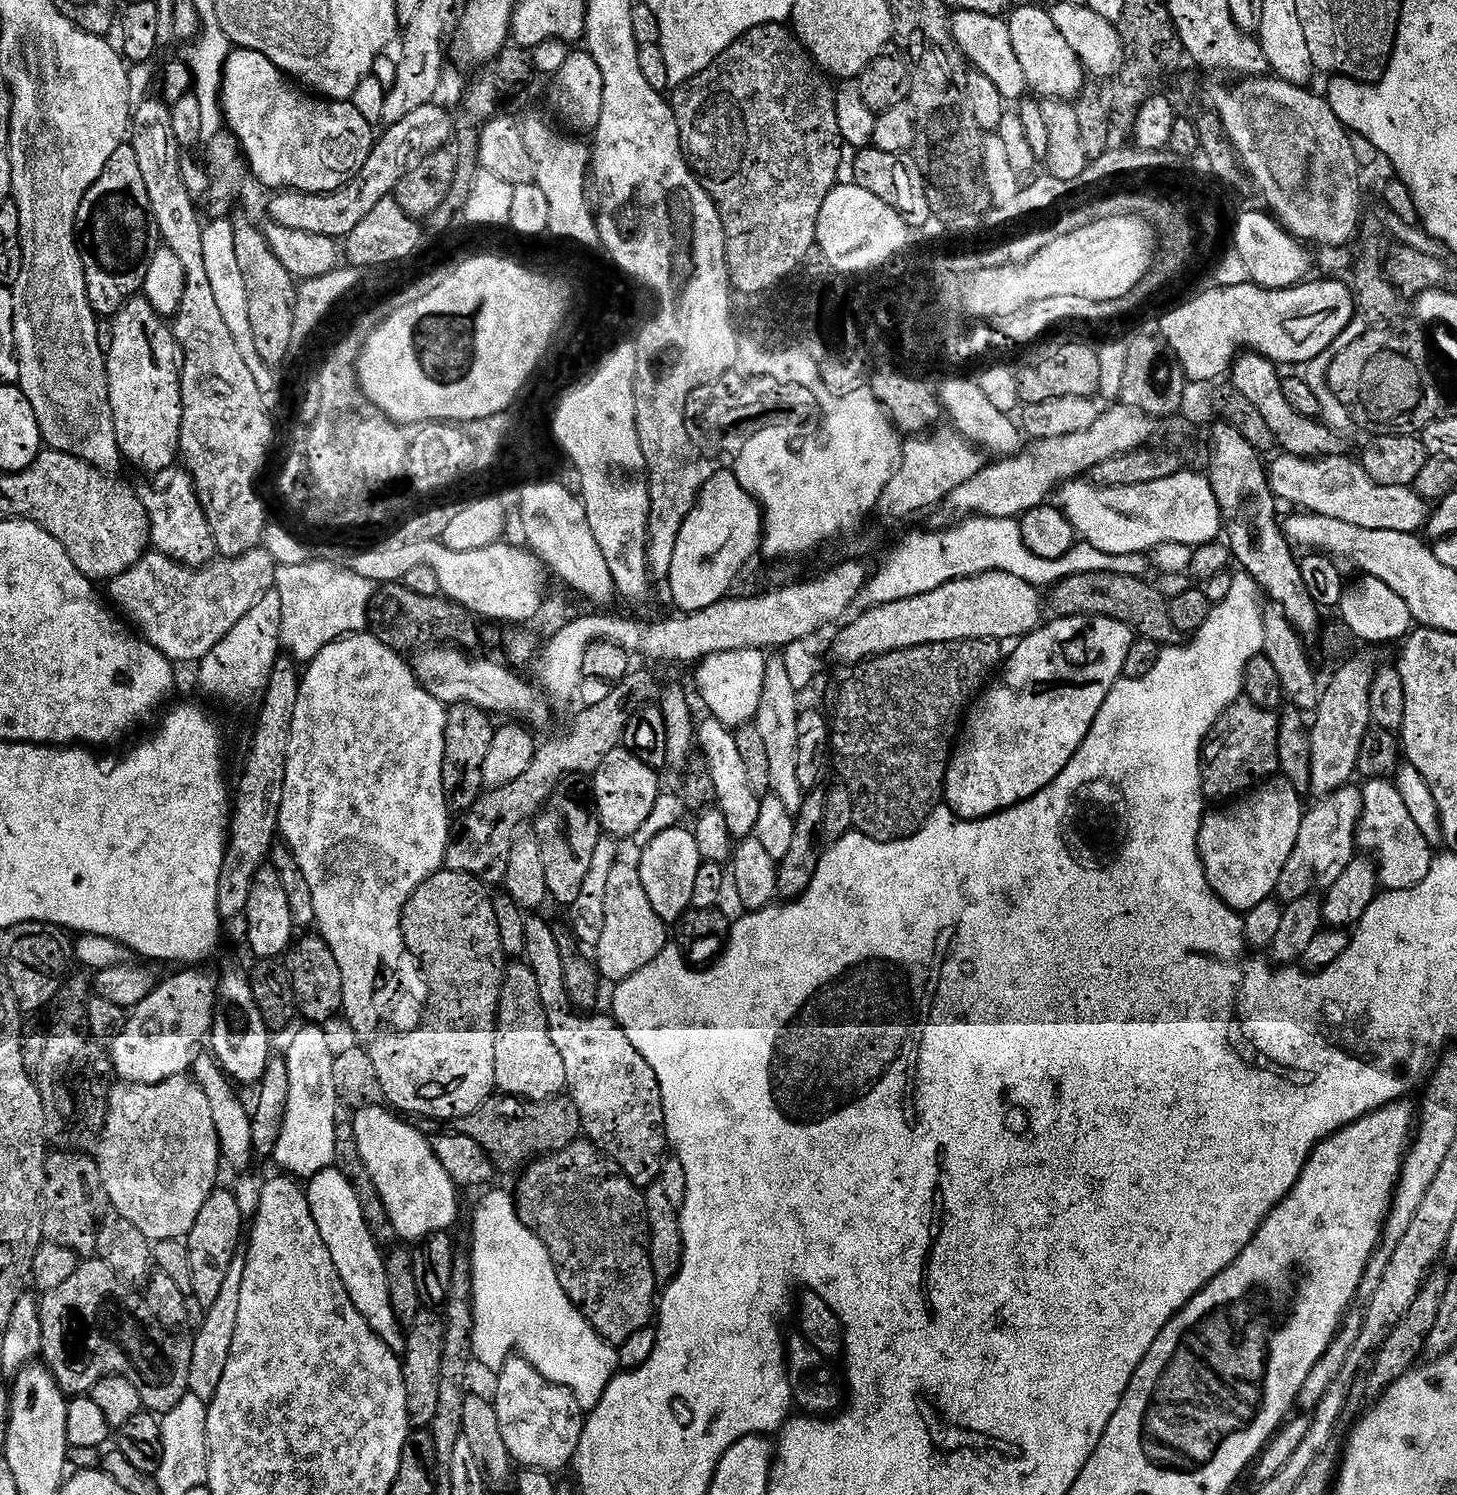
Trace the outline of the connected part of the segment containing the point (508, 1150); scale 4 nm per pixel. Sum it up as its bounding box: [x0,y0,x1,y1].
[450,1094,584,1173]

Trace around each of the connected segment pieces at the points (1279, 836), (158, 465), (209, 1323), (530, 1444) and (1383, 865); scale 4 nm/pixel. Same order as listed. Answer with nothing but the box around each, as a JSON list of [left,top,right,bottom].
[[1200,778,1306,914],[106,294,182,472],[188,1254,246,1402],[494,1354,586,1474],[1356,779,1434,894]]

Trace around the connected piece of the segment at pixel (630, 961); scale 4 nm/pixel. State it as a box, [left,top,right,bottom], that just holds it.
[594,862,670,982]

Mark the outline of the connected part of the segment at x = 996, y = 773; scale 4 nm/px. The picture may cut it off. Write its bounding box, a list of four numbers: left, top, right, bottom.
[942,616,1134,820]

